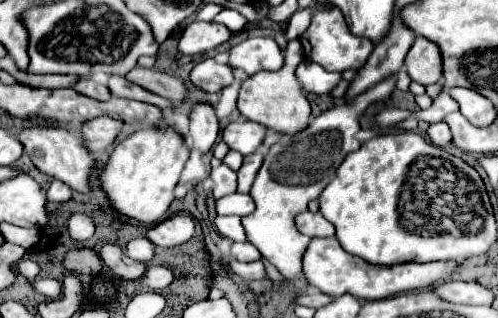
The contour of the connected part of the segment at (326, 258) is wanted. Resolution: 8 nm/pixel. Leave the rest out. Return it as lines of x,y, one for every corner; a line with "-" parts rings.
313,239
309,249
305,251
303,261
303,273
305,279
319,287
323,293
341,297
341,295
353,295
357,299
385,299
395,293
403,291
415,291
415,289
429,289
439,283
445,283
451,279
453,273
457,273
459,263
455,261
431,261
431,263
399,263
393,267
385,265
371,265
363,261
361,257
355,257
347,251
343,251
341,243
331,239

